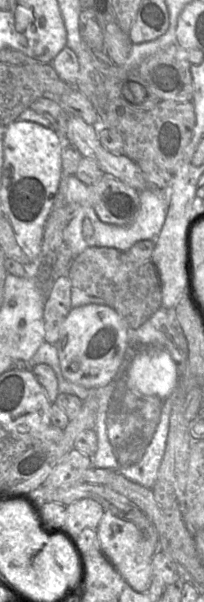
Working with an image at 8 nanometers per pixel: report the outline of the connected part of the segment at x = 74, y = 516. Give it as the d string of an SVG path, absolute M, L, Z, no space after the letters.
M83 498L66 506L65 528L73 535L84 529L95 529L103 517L105 508L93 498Z

